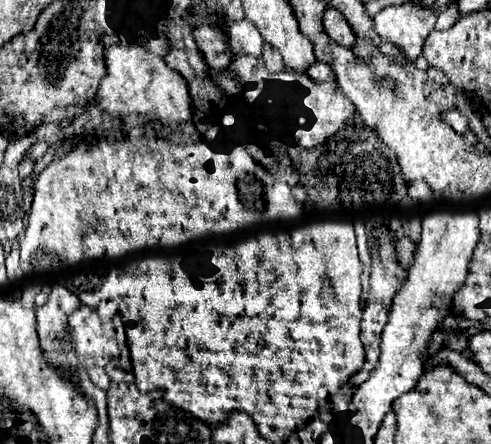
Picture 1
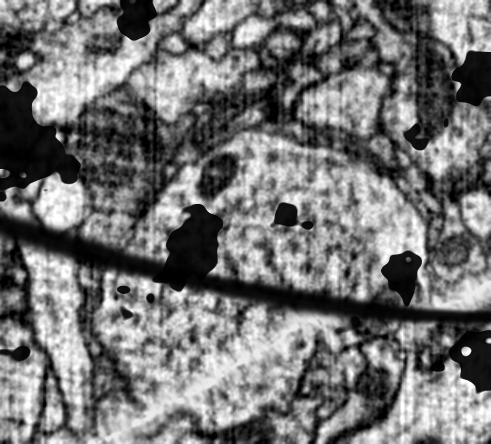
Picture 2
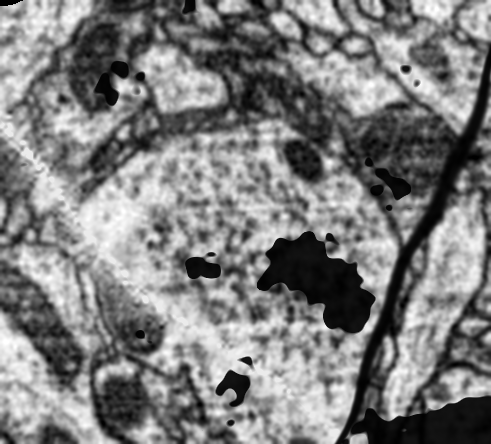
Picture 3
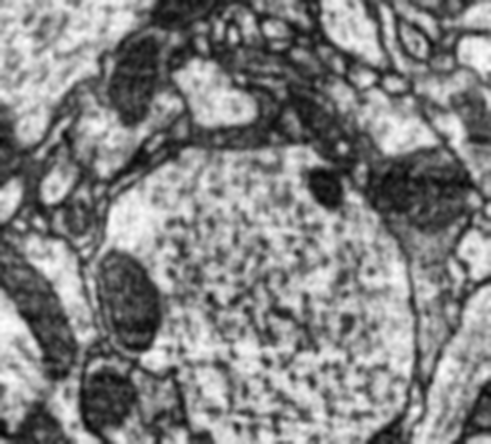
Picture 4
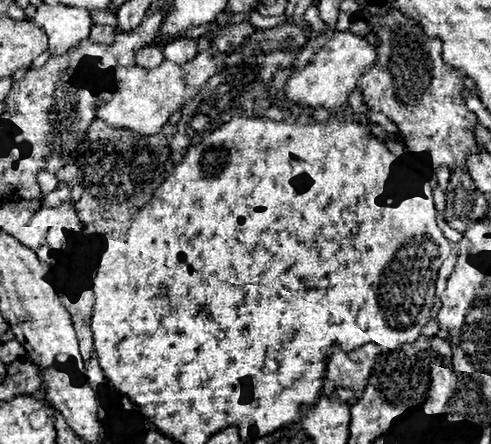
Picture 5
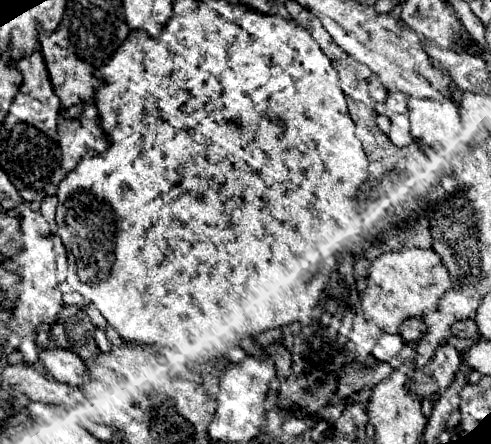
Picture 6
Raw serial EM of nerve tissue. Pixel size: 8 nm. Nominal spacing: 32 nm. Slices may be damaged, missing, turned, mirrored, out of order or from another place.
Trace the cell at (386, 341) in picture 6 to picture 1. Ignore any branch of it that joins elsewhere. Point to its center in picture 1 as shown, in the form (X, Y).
(273, 60)

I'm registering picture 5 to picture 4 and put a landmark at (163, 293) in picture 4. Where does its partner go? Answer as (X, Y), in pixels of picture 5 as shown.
(374, 274)

